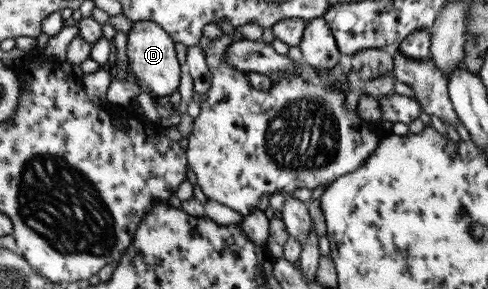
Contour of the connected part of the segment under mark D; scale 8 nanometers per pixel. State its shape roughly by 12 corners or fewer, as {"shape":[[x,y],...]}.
{"shape":[[133,22],[131,72],[160,100],[175,99],[182,66],[155,22]]}

